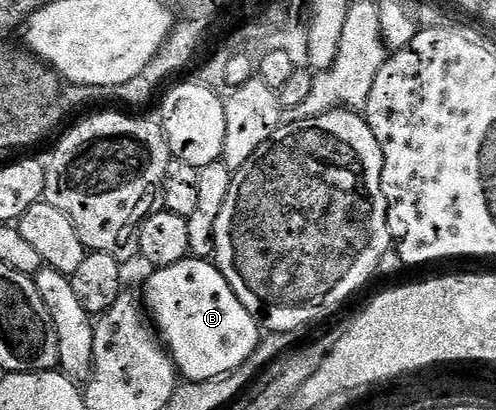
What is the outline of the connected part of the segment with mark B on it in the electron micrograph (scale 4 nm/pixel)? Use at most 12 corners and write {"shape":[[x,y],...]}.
{"shape":[[212,259],[150,273],[143,307],[186,381],[243,366],[263,329]]}

